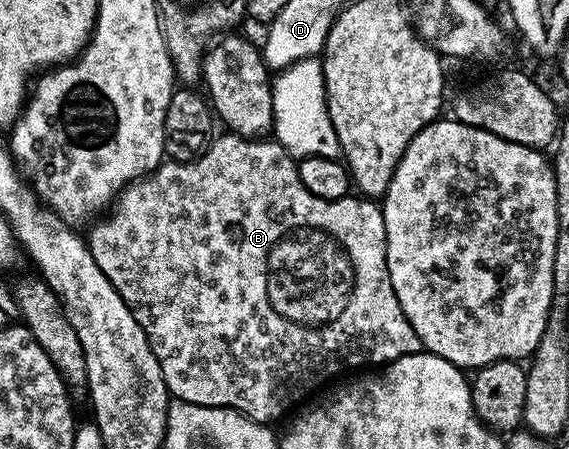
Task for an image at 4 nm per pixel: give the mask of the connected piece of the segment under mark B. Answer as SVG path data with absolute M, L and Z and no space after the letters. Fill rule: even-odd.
M229 132L223 136L217 136L211 147L196 161L165 160L153 173L147 173L144 177L136 178L131 185L125 185L106 215L101 216L86 233L88 250L94 255L98 267L102 267L102 275L110 279L118 295L122 295L126 307L130 307L134 319L138 319L154 351L154 359L158 359L158 367L162 367L162 379L169 394L177 401L236 409L245 413L251 421L273 423L287 409L295 410L295 405L303 397L310 396L319 385L327 386L333 379L339 378L343 369L356 371L364 366L384 367L389 361L421 352L418 335L414 327L410 327L398 303L398 295L394 295L394 287L390 283L383 208L375 200L360 195L349 195L337 201L310 195L310 191L302 187L302 179L296 170L297 162L275 139L253 139ZM351 289L348 302L339 305L335 297L344 297ZM300 293L304 297L317 293L321 297L320 309L316 305L300 306Z

